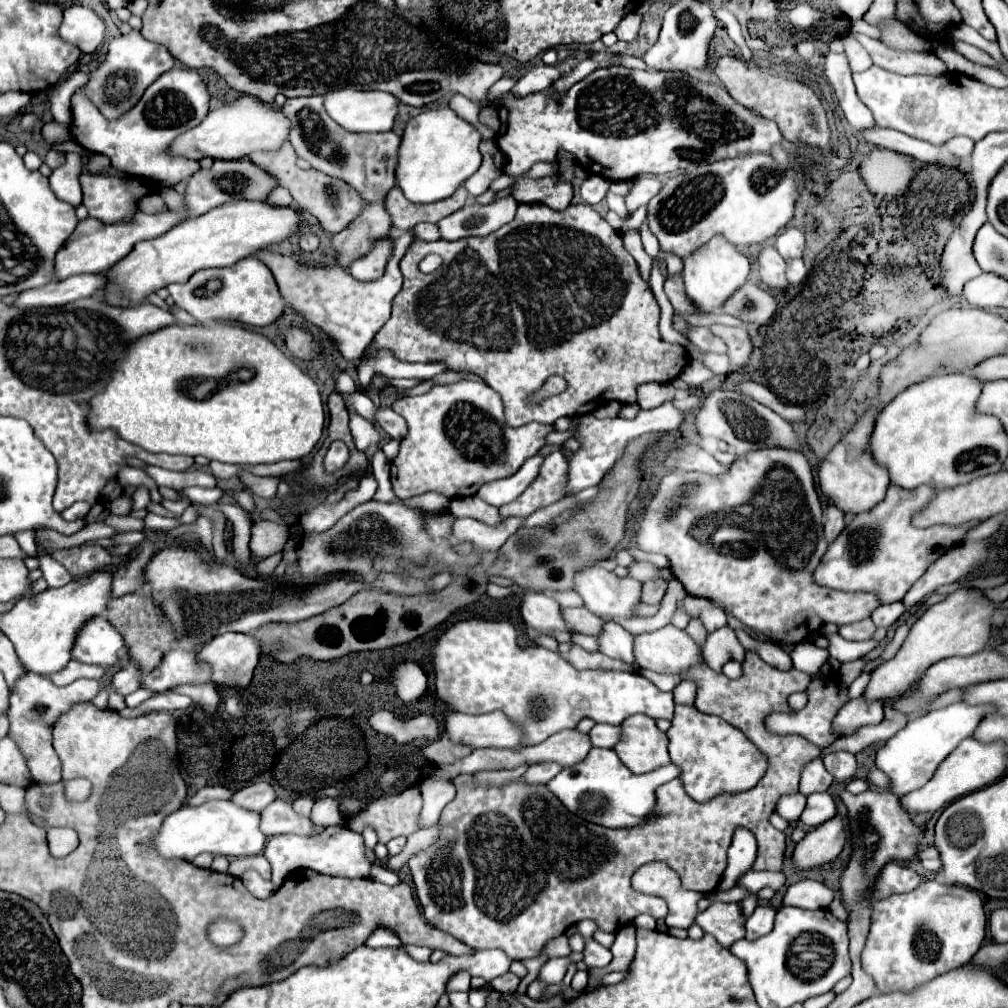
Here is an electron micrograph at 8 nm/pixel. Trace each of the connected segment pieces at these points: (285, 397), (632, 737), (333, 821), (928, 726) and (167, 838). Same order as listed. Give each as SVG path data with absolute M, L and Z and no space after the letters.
M218 322L200 324L200 326L172 324L172 326L160 328L156 332L144 334L144 336L132 340L128 344L126 356L120 362L116 364L108 386L90 400L86 422L92 430L116 430L116 434L122 440L136 444L148 452L206 456L208 460L218 460L218 462L228 462L228 464L266 464L266 462L280 462L280 460L300 460L312 452L312 448L318 444L318 440L322 436L324 404L322 404L318 386L284 352L280 352L274 346L274 342L270 342L266 336L262 336L258 332L250 332L240 326L228 326L228 324L218 324Z
M636 714L626 718L622 728L622 742L614 750L634 774L644 774L670 762L668 736L658 730L656 720L646 714Z
M331 797L321 798L315 802L310 819L315 824L320 824L325 827L345 825L346 823L343 816L341 817L337 799Z
M954 702L946 708L938 708L928 712L926 716L908 720L908 724L896 732L876 754L876 766L886 772L892 780L892 792L896 796L904 796L912 790L924 786L942 764L942 760L964 740L974 734L980 720L992 714L996 708L988 706L968 706L966 702Z
M210 800L202 806L182 806L164 820L160 834L152 838L156 850L164 858L184 858L188 862L192 862L202 852L210 852L214 856L262 854L266 840L268 836L260 830L260 814L246 810L230 800Z

